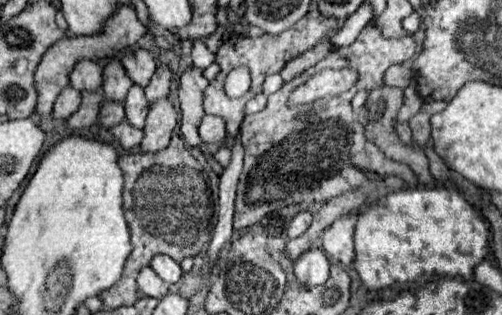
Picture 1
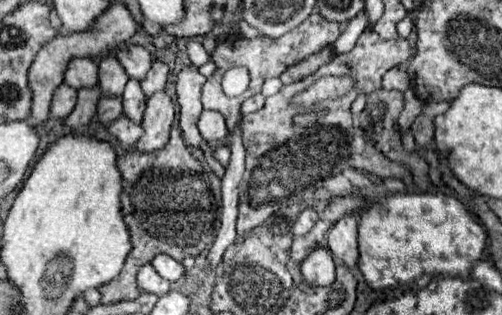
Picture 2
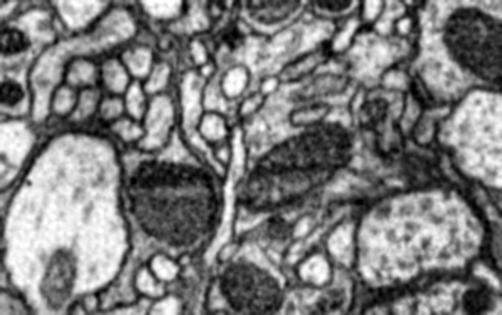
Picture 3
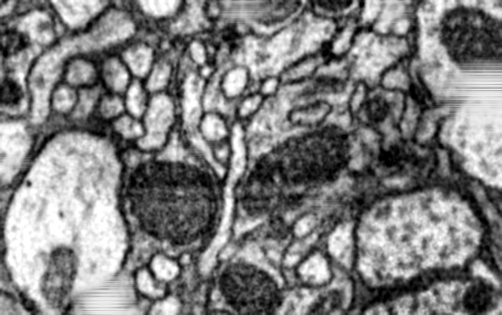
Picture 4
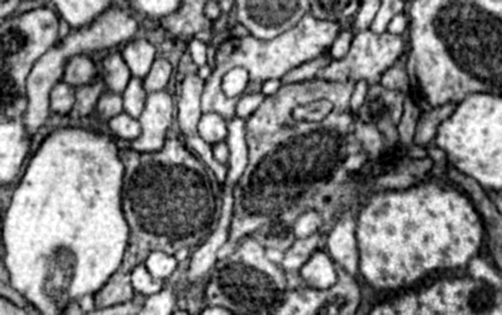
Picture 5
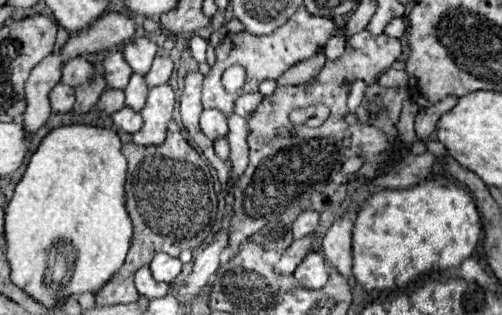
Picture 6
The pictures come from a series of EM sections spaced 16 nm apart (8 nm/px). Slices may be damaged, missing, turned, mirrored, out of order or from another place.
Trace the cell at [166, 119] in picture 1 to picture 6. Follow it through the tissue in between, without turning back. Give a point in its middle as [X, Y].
[158, 109]

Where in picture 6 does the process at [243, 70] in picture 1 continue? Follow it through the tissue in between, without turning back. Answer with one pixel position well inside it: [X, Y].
[233, 79]

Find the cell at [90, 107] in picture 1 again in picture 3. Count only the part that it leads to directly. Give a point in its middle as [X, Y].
[88, 98]

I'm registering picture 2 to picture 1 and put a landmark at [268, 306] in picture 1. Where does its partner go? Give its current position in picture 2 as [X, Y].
[274, 307]

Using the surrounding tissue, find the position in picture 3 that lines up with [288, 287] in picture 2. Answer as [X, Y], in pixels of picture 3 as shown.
[283, 288]

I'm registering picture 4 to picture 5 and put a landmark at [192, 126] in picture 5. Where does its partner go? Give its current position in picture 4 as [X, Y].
[194, 126]

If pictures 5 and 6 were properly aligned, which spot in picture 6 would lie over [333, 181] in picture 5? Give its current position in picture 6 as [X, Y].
[333, 183]

